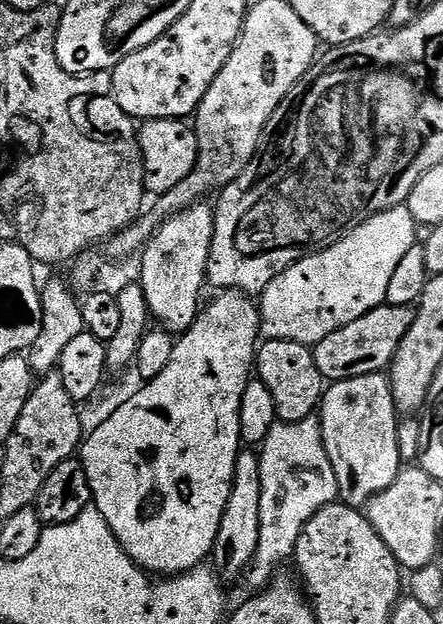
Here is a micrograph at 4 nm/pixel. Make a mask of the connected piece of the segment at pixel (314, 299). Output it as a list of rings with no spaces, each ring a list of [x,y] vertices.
[[[402,204],[366,219],[329,249],[322,253],[312,253],[282,271],[282,275],[273,279],[258,297],[261,338],[264,341],[293,341],[313,347],[331,332],[346,327],[348,323],[385,304],[386,287],[390,287],[390,279],[394,276],[398,262],[406,256],[410,247],[418,243],[416,232],[418,226],[414,215],[410,215],[407,204]]]

